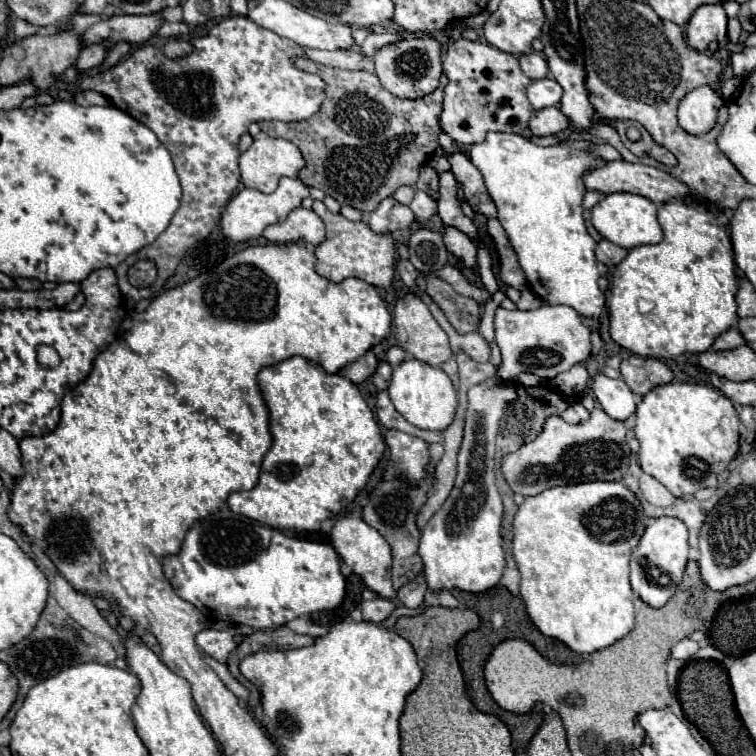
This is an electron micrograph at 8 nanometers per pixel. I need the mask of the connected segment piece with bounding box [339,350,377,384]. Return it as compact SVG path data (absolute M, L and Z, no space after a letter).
M369 350L365 356L361 356L359 360L351 362L349 366L345 366L339 374L347 376L347 378L349 378L351 382L355 382L355 384L361 384L363 380L367 380L367 378L375 372L375 368L377 368L377 358L375 358L373 352Z

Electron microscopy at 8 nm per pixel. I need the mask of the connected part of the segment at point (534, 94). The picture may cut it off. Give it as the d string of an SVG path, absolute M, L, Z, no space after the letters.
M553 78L535 80L527 88L529 102L535 110L541 110L541 108L547 108L547 106L557 106L561 102L561 94L563 94L563 88Z

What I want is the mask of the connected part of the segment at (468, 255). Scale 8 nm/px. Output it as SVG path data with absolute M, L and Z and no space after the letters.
M453 226L445 228L445 246L451 254L455 254L465 264L465 268L473 270L477 266L477 248L469 240L469 236L465 236L461 230Z

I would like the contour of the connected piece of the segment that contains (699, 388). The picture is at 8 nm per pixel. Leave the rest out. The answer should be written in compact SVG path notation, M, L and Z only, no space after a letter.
M673 382L665 386L653 388L647 396L643 396L635 414L635 438L639 440L639 466L643 472L657 478L673 496L693 496L703 488L717 486L717 474L727 468L727 462L739 450L739 416L731 404L719 390L709 388L705 384L685 384Z

